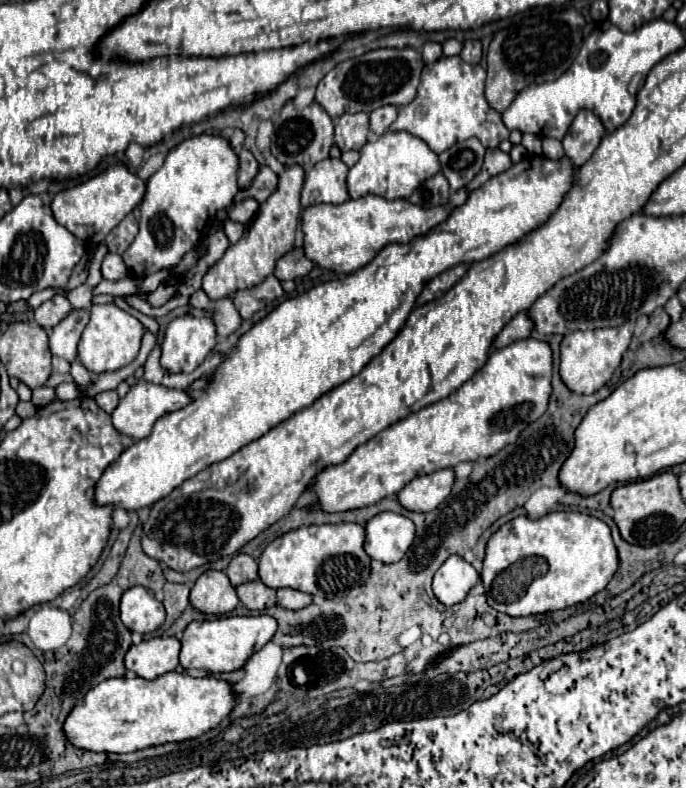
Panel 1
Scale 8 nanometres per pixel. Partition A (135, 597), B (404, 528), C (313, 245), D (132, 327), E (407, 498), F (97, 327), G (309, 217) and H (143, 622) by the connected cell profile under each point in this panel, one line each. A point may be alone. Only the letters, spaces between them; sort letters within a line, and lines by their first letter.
A H
B
C G
D F
E

